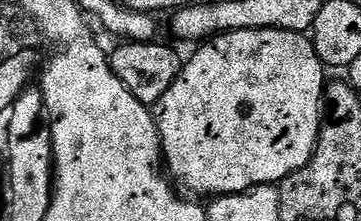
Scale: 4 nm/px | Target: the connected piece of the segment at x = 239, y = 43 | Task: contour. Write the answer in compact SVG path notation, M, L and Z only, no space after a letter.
M247 29L246 31L221 33L220 36L203 42L197 49L200 50L189 61L187 58L183 62L178 79L174 79L170 91L166 91L166 95L162 95L162 99L158 99L154 107L156 126L160 132L162 161L167 172L181 186L184 184L186 188L201 193L201 195L196 194L201 198L215 199L226 197L229 193L245 193L247 189L257 189L260 185L276 185L287 179L294 171L306 167L306 163L312 161L316 144L320 138L322 106L326 101L326 80L324 81L326 66L316 53L311 40L303 33L291 33L281 29Z

